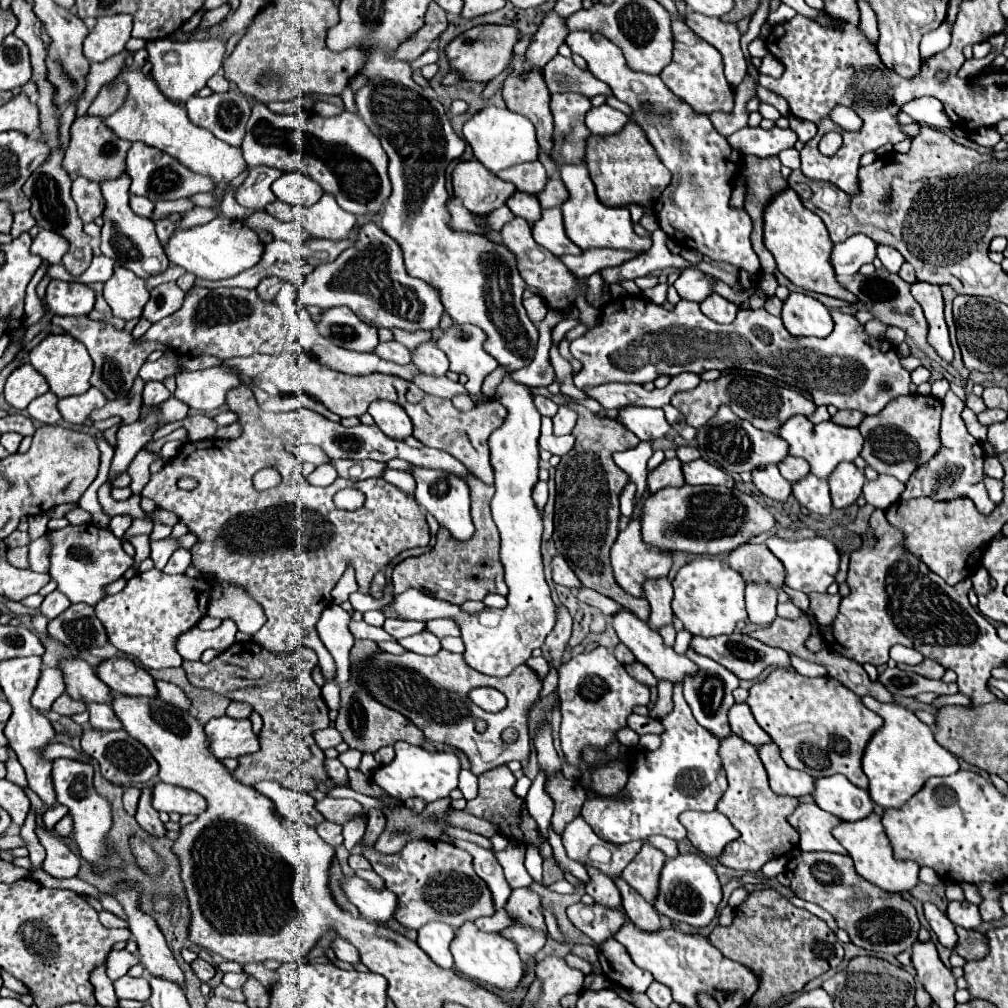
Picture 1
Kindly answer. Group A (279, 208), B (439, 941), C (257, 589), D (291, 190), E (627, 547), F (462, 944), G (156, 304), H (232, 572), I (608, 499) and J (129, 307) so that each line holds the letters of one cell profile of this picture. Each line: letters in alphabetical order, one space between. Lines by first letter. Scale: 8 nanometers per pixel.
A
B
C H
D
E
F
G
I
J

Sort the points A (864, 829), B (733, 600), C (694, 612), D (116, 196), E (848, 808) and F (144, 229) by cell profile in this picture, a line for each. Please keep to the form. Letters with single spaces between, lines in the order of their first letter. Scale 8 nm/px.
A
B C
D F
E

